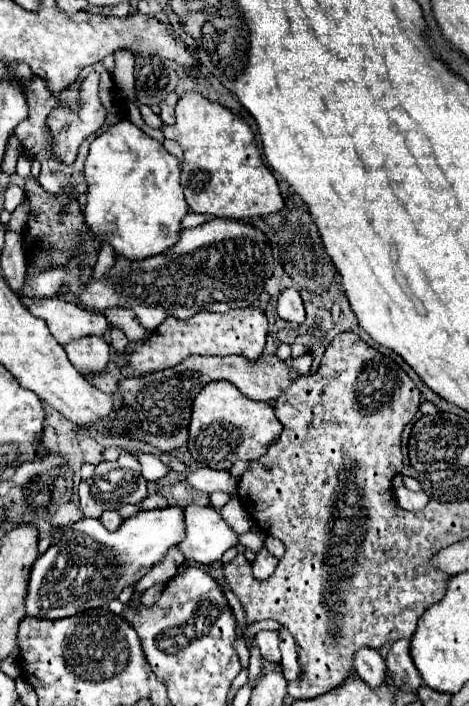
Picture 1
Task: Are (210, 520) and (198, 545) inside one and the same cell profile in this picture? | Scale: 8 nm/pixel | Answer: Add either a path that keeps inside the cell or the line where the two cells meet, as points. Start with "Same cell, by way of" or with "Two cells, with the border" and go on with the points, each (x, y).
Same cell, by way of (203, 533)

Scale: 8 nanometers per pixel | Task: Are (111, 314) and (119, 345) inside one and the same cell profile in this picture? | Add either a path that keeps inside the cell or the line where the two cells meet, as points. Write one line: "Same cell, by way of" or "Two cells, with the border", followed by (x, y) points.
Two cells, with the border (112, 328), (121, 329), (128, 336), (130, 343)

